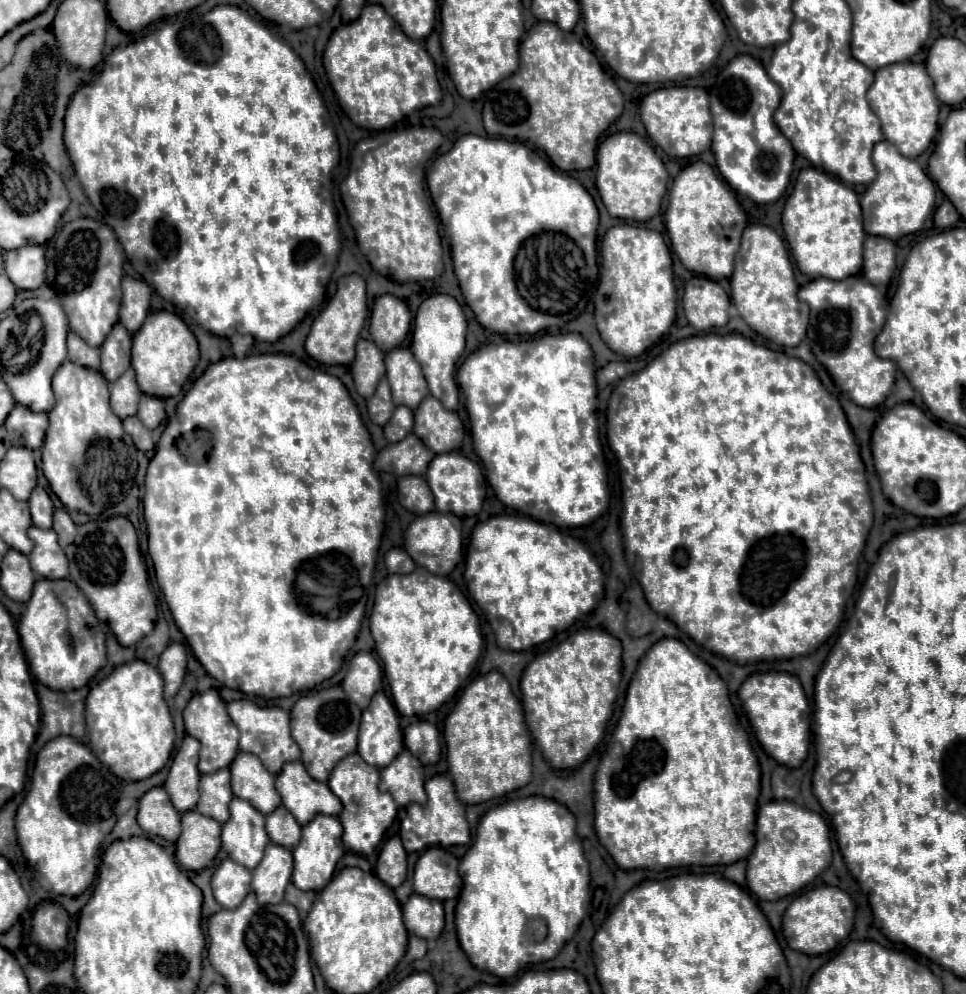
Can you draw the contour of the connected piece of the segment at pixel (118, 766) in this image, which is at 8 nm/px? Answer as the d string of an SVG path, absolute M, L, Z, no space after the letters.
M146 661L116 667L86 699L86 725L94 755L120 779L142 781L158 773L174 749L174 723L162 697L162 675Z

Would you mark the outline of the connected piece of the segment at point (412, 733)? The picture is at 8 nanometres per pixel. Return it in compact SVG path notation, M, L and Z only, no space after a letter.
M426 720L410 724L404 730L406 749L416 755L424 765L436 763L441 754L441 735L437 727Z

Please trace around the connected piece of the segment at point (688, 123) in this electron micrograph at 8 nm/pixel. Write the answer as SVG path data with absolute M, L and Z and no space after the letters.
M662 87L644 97L640 107L642 123L650 139L662 147L670 157L696 157L710 149L712 117L708 93L702 87Z

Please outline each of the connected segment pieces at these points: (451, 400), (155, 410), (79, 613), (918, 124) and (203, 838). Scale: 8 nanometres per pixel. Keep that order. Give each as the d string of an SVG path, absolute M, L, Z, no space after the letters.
M450 295L428 297L416 313L412 353L416 361L422 365L430 393L438 397L438 401L442 401L446 409L458 407L458 383L454 379L454 373L456 373L456 361L464 351L464 341L466 341L466 317L458 301Z
M142 395L140 405L138 405L138 419L150 427L156 429L162 419L164 419L164 401L158 397L150 397L150 395Z
M38 579L18 625L32 675L50 689L80 689L106 665L106 635L86 595L70 579Z
M904 61L878 69L876 81L868 89L866 97L872 111L882 123L882 133L886 141L896 145L904 157L914 159L928 149L938 131L940 101L934 93L934 81L930 81L930 75L926 73L926 67L922 63Z
M198 811L182 815L182 835L176 841L176 861L186 871L210 867L220 851L222 825Z

